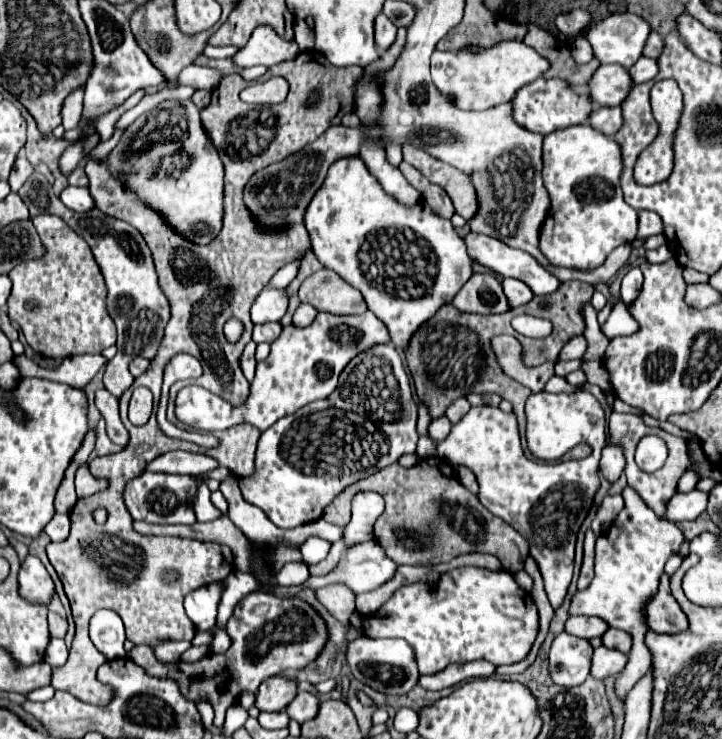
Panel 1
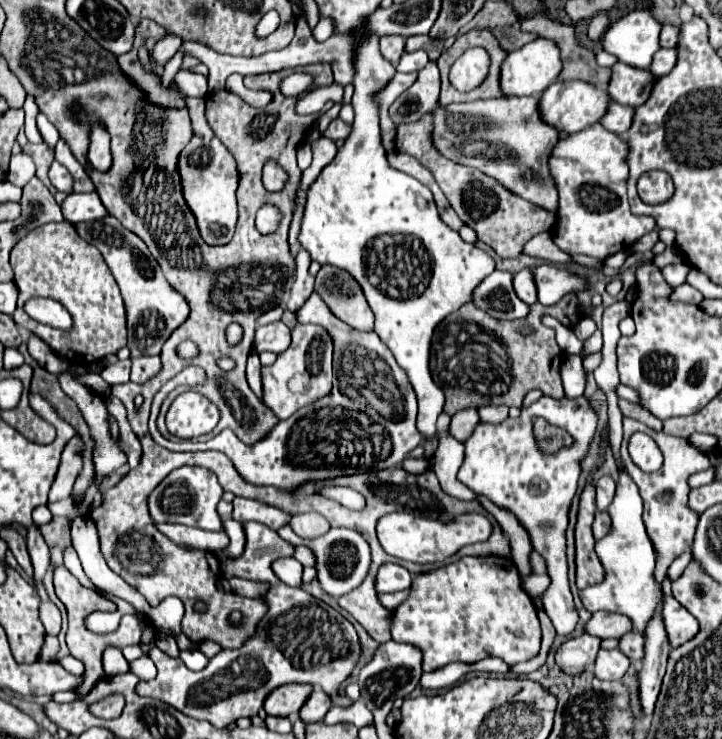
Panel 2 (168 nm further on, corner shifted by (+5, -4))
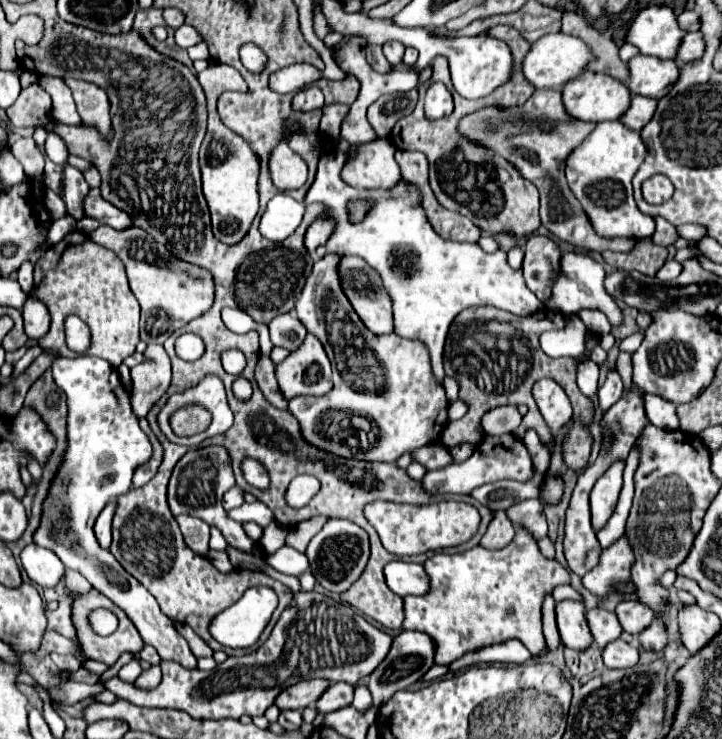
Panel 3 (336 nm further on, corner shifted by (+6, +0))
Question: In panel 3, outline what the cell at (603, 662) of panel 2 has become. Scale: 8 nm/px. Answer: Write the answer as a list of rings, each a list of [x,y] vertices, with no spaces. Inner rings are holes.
[[[613,640],[603,650],[603,662],[611,670],[619,670],[619,668],[623,668],[627,664],[629,666],[635,666],[637,660],[639,660],[637,648],[633,648],[631,644],[627,644],[623,640]]]

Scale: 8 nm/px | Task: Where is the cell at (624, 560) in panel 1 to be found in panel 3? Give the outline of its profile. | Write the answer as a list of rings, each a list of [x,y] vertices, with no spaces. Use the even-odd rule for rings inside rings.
[[[627,534],[601,552],[599,564],[583,576],[583,586],[595,596],[607,596],[617,592],[619,584],[631,582],[633,568],[633,546]]]

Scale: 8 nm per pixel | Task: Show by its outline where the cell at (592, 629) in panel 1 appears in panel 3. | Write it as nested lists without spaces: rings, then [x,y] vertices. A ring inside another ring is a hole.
[[[637,600],[621,602],[615,608],[615,614],[617,614],[617,620],[621,622],[621,628],[629,634],[637,634],[653,622],[653,612],[647,606],[639,604]]]

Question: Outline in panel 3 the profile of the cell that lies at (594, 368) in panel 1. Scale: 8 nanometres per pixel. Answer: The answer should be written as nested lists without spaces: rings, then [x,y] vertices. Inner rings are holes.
[[[643,394],[643,406],[647,420],[655,426],[675,430],[677,428],[677,416],[675,416],[675,404],[661,400],[659,396],[653,394]]]

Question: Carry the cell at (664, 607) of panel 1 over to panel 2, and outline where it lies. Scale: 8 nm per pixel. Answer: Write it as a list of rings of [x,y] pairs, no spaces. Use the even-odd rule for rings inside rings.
[[[674,596],[664,598],[662,616],[666,622],[666,632],[672,648],[682,646],[684,642],[692,640],[698,634],[698,628],[700,628],[698,620]]]

